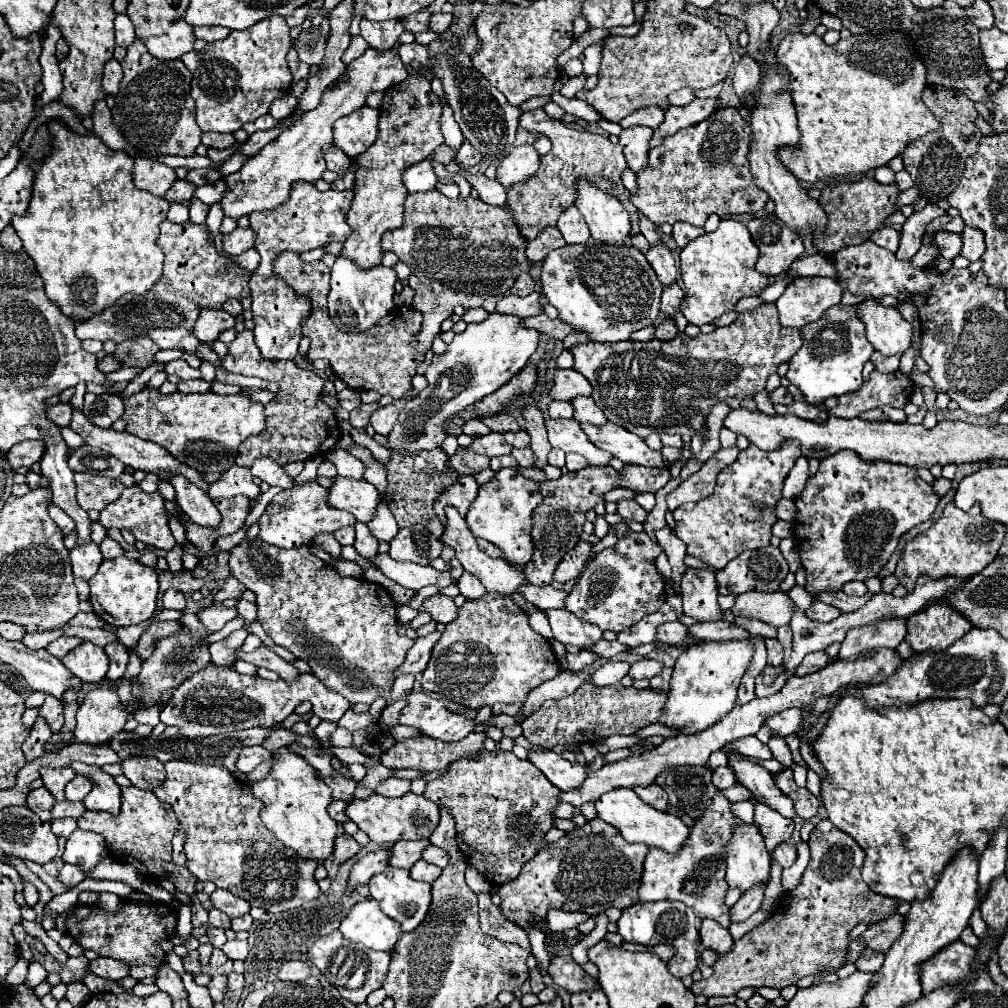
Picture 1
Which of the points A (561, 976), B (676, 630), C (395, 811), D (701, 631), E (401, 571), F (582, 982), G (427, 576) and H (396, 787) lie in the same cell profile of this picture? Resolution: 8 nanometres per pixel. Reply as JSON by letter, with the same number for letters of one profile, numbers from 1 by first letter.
{"A":1,"B":2,"C":3,"D":4,"E":5,"F":1,"G":5,"H":6}

